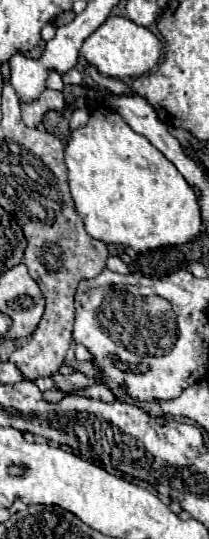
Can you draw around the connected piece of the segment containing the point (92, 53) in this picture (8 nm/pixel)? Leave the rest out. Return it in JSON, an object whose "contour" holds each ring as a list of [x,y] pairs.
{"contour":[[[108,17],[82,45],[80,53],[92,63],[102,75],[116,77],[116,79],[128,79],[128,77],[140,77],[148,73],[160,59],[162,43],[160,39],[146,27],[140,27],[132,23],[128,17]]]}

